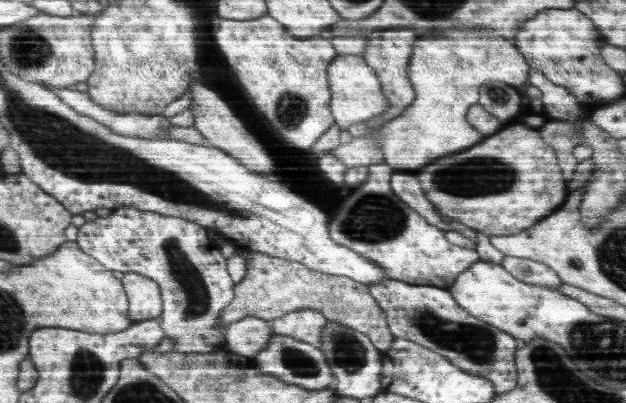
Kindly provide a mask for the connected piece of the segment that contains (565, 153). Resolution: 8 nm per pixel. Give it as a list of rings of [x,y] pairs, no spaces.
[[[547,120],[539,129],[543,139],[556,149],[557,158],[561,159],[560,167],[564,168],[564,179],[570,181],[579,165],[574,153],[577,144],[581,142],[577,127],[565,121]]]

